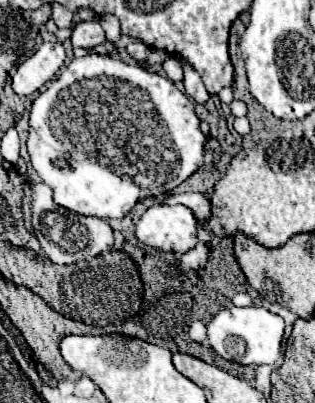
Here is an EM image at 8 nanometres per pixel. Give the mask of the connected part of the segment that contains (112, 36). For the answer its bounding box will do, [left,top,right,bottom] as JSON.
[100,16,120,42]

